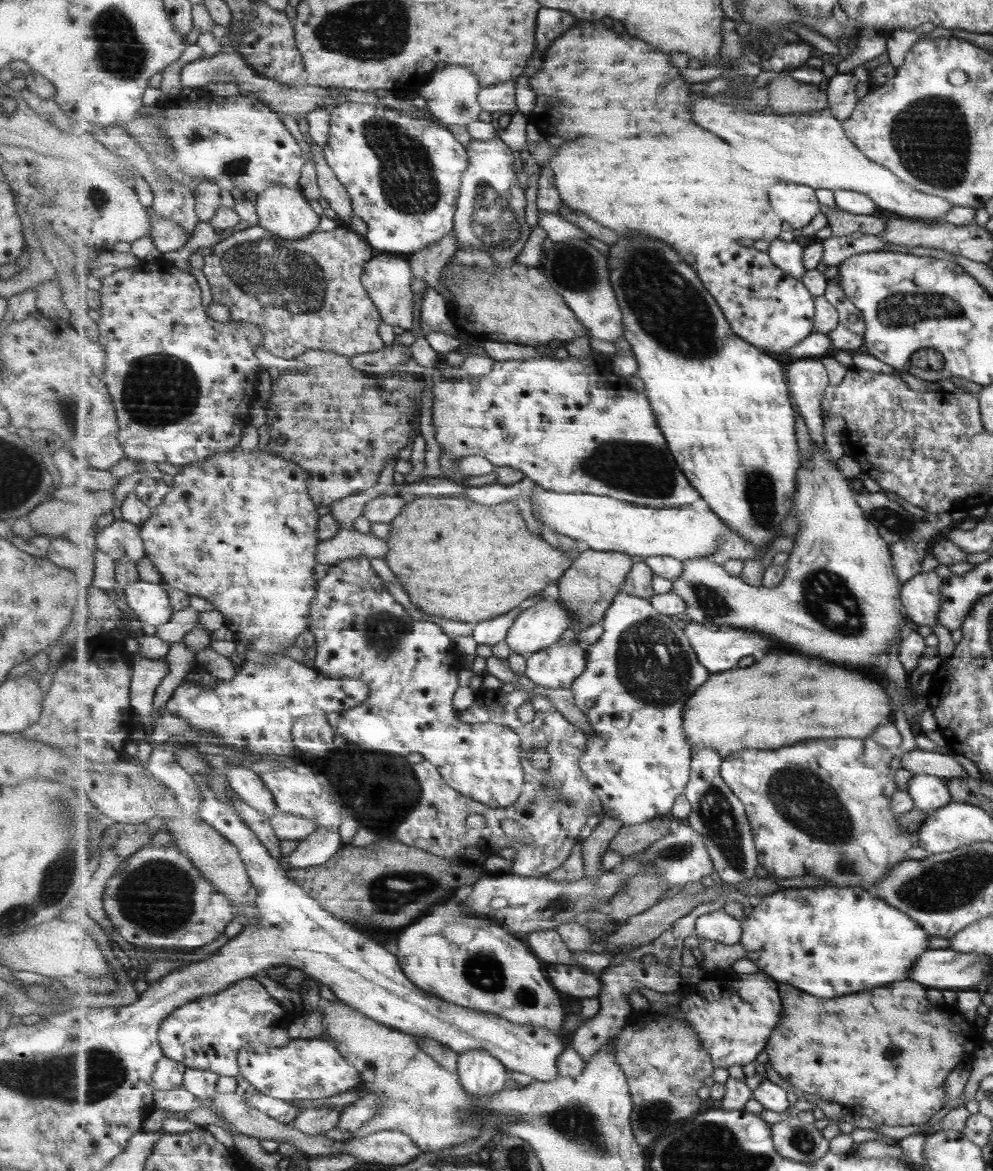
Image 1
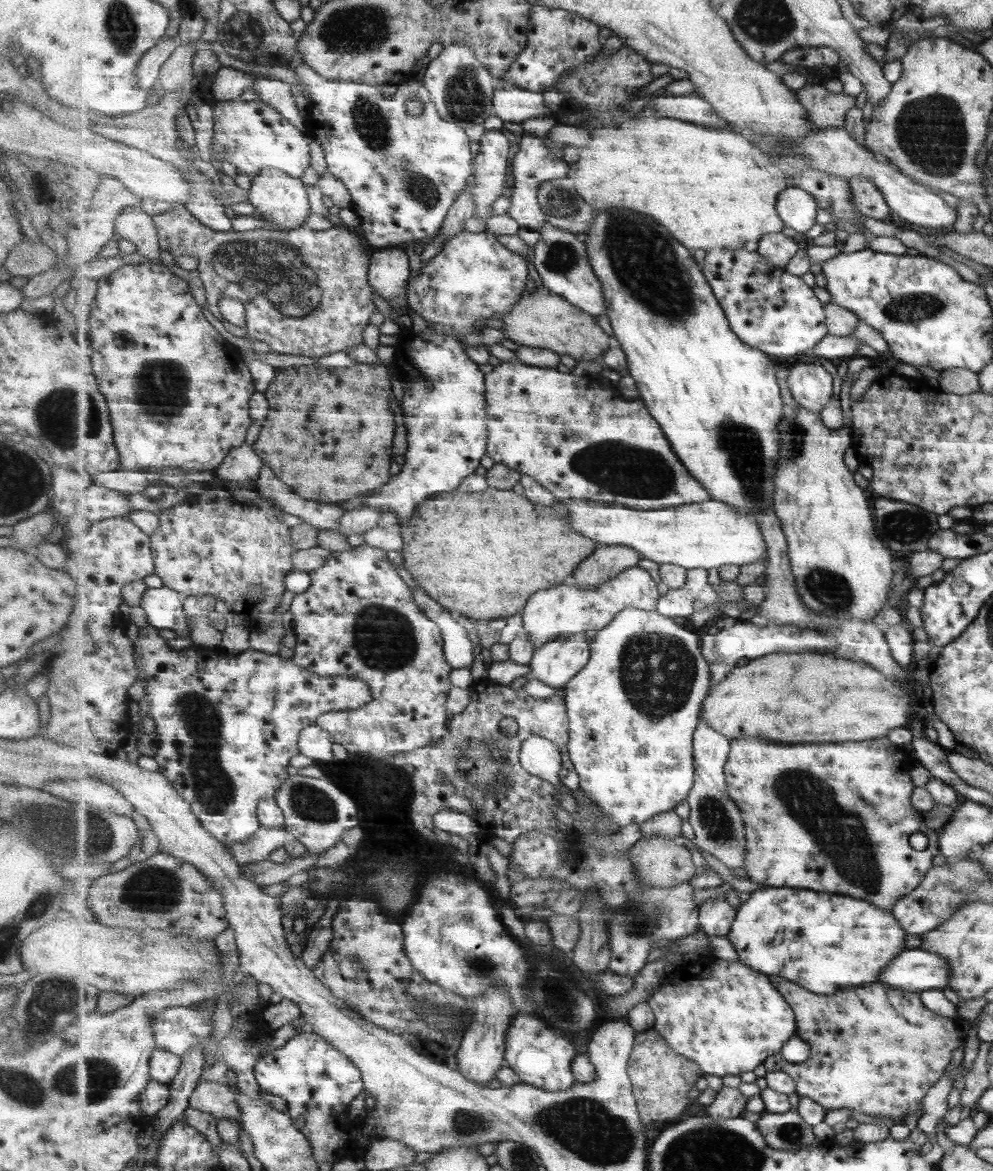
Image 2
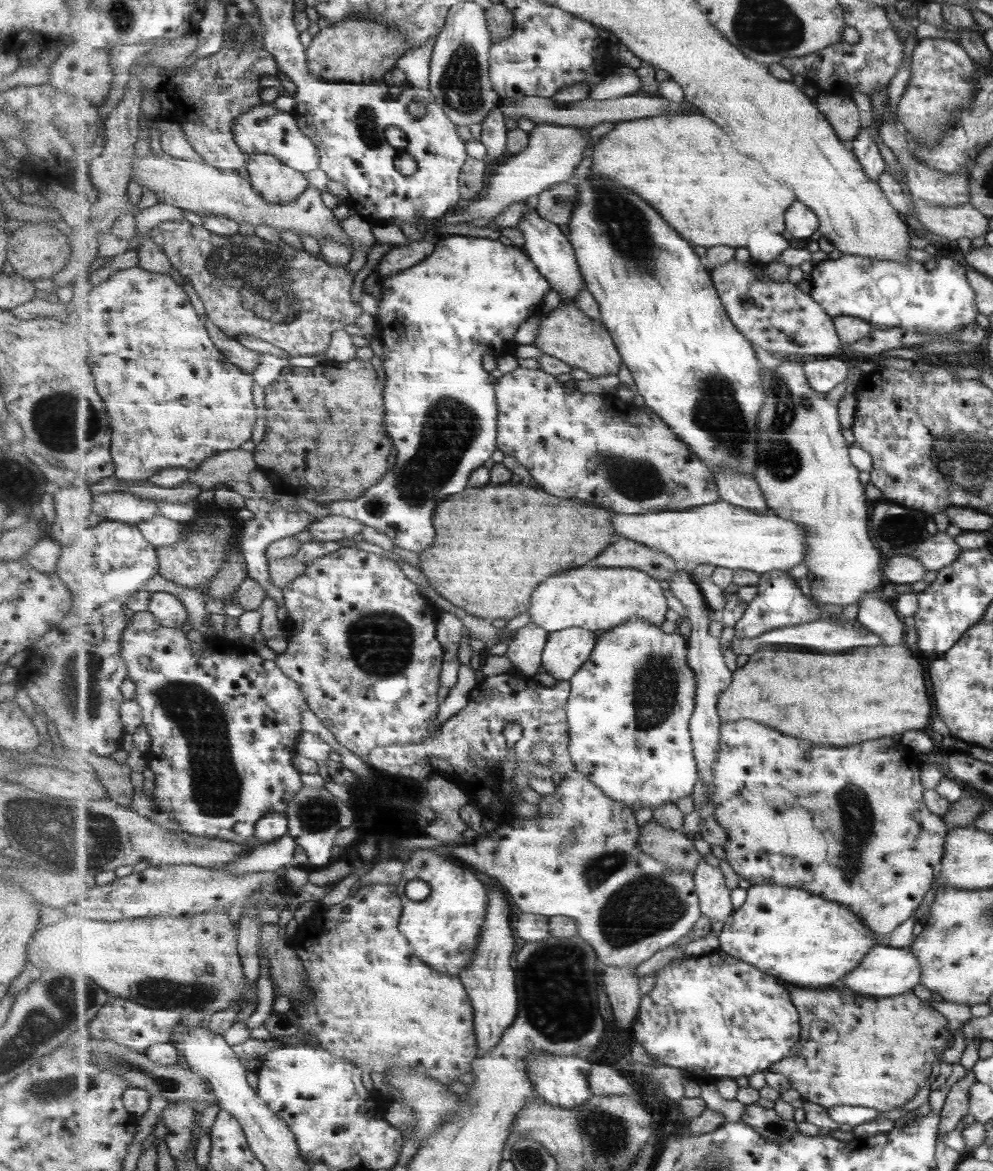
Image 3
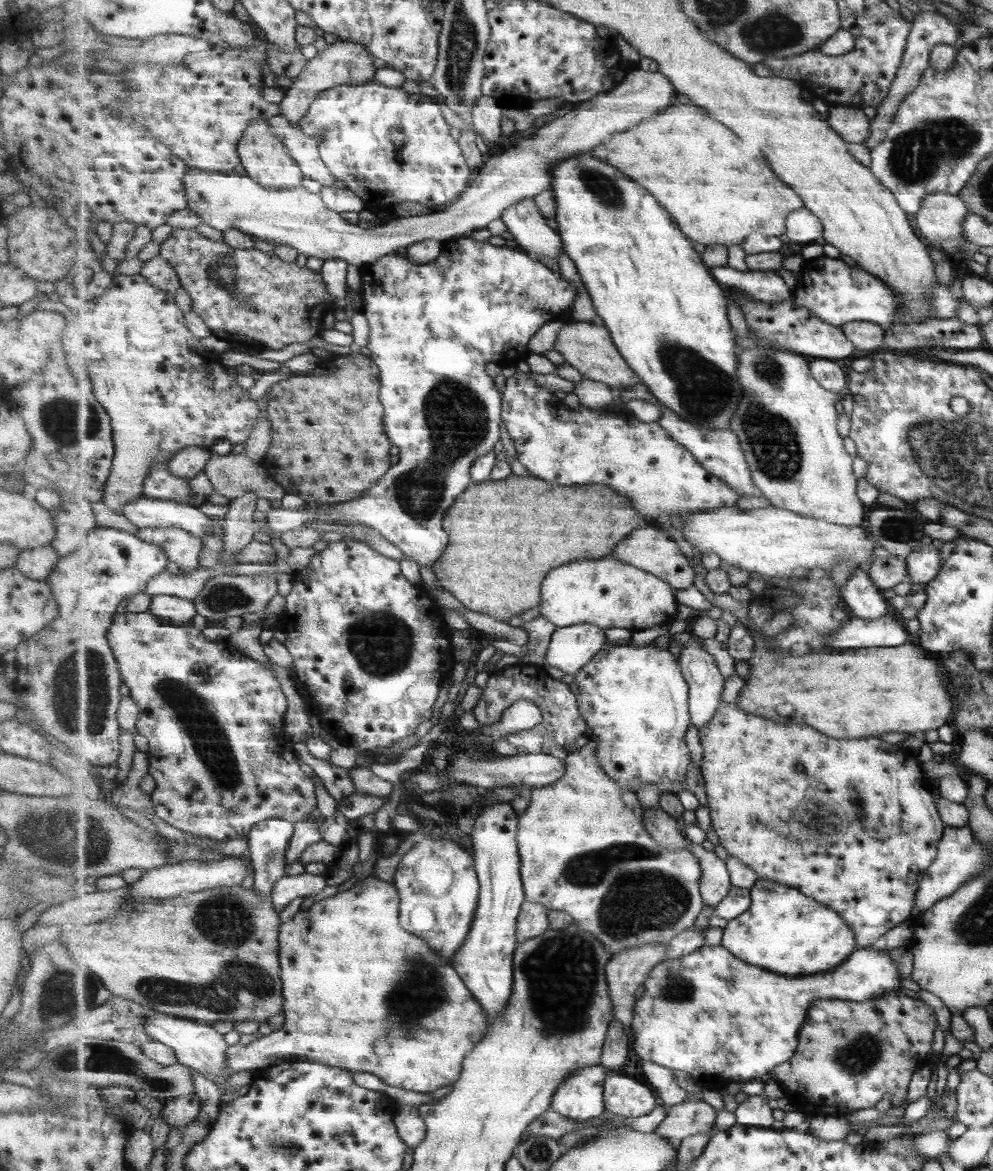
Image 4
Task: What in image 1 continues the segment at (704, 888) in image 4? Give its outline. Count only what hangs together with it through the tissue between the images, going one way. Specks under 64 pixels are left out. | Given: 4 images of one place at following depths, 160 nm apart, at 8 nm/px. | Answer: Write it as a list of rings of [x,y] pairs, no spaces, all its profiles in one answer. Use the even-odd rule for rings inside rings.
[[[719,908],[717,911],[698,916],[694,933],[707,940],[734,945],[742,942],[744,931],[737,918]]]

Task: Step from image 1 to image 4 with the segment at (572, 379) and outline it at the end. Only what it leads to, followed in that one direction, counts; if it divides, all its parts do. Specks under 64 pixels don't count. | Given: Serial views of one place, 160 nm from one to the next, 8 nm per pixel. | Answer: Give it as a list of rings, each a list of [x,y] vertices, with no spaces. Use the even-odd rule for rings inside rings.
[[[517,370],[514,375],[506,379],[502,396],[504,397],[502,420],[519,454],[518,461],[524,465],[529,474],[541,480],[561,486],[573,486],[573,484],[611,486],[613,490],[621,492],[621,496],[629,496],[640,514],[643,514],[648,521],[658,513],[676,516],[679,512],[700,513],[725,506],[735,506],[737,498],[743,495],[732,488],[731,484],[727,484],[703,467],[687,447],[677,444],[669,436],[670,432],[659,421],[646,423],[627,420],[617,415],[612,406],[600,410],[579,404],[576,409],[572,409],[564,405],[553,392],[538,383],[532,377],[531,371],[525,373]]]

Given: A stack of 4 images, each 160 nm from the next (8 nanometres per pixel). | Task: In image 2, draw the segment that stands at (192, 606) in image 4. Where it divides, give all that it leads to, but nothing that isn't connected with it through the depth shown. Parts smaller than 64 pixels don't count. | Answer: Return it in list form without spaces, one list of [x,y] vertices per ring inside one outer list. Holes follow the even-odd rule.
[[[163,585],[161,588],[148,588],[142,595],[140,606],[146,612],[148,624],[159,630],[174,630],[177,636],[190,636],[184,597],[180,592]]]

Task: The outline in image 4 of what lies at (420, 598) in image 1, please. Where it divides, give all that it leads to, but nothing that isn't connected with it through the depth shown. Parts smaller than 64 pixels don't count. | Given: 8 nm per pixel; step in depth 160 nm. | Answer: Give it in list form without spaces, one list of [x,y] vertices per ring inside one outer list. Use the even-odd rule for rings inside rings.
[[[512,474],[505,480],[473,483],[456,498],[456,502],[457,504],[449,508],[444,516],[444,529],[449,532],[451,542],[449,552],[444,552],[441,563],[434,566],[438,584],[454,594],[467,608],[500,621],[508,621],[526,610],[539,607],[542,601],[541,584],[553,568],[569,564],[573,560],[599,560],[613,554],[616,544],[635,530],[633,518],[638,516],[646,519],[633,508],[631,500],[619,496],[611,488],[595,484],[575,490],[567,486],[549,484],[549,481],[531,474],[526,476]]]

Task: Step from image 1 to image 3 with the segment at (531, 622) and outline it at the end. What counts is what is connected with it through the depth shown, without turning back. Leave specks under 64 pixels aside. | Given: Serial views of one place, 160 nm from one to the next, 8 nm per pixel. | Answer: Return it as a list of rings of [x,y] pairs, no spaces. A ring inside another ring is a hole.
[[[592,560],[581,568],[559,572],[545,580],[532,594],[532,621],[547,632],[568,628],[608,631],[633,619],[645,619],[651,624],[667,620],[667,598],[656,577],[636,568],[603,568]]]

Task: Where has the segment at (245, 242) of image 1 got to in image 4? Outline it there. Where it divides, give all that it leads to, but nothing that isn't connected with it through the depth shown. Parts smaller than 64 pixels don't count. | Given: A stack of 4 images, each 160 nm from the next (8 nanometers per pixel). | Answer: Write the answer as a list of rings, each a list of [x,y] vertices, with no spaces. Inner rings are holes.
[[[177,228],[171,233],[171,237],[161,244],[160,255],[165,260],[168,260],[173,265],[173,268],[176,268],[176,271],[180,276],[182,286],[192,300],[193,312],[197,313],[205,324],[207,324],[211,333],[215,337],[217,336],[221,340],[227,341],[230,344],[239,343],[244,347],[255,349],[259,352],[263,352],[263,350],[283,350],[283,348],[287,348],[289,344],[305,344],[305,342],[313,340],[315,336],[322,336],[322,327],[324,326],[325,320],[335,308],[335,297],[329,292],[329,287],[325,282],[322,270],[314,272],[311,268],[307,268],[305,265],[299,266],[297,261],[292,263],[285,262],[284,260],[281,260],[276,253],[268,254],[267,252],[262,252],[257,248],[233,248],[233,246],[229,246],[229,244],[226,244],[224,241],[215,242],[215,240],[209,240],[209,238],[205,238],[201,232],[197,232],[195,229],[184,230]]]

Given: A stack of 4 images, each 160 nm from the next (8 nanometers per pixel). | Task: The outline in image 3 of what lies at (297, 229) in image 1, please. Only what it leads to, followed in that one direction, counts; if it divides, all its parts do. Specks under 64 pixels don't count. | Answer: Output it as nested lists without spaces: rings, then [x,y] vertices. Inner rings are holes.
[[[268,152],[247,156],[247,160],[253,188],[271,204],[287,205],[299,199],[310,186],[308,176]]]

